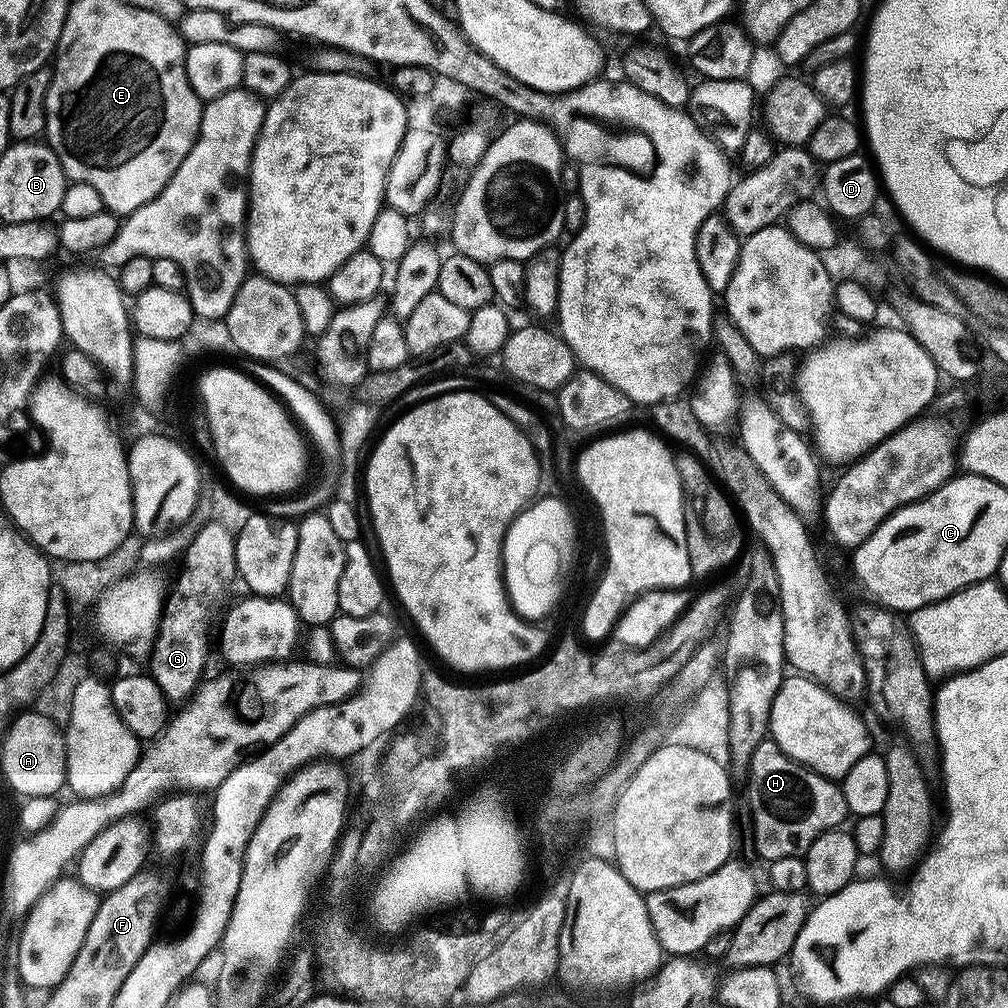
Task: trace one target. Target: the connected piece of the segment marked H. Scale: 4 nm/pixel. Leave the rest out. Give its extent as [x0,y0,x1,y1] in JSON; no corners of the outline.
[746,738,850,862]

